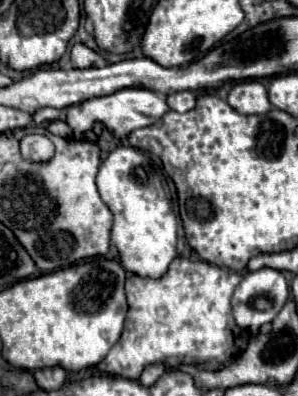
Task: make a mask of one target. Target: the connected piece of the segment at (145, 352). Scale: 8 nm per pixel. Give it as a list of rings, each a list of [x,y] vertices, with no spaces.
[[[175,257],[167,273],[159,279],[145,279],[139,275],[131,275],[125,283],[125,293],[129,303],[125,329],[119,341],[107,353],[107,357],[97,365],[99,371],[105,371],[109,375],[121,375],[127,379],[139,379],[143,367],[157,361],[163,361],[167,365],[179,365],[179,363],[207,365],[211,367],[211,371],[225,367],[247,347],[249,339],[249,335],[241,327],[237,327],[231,313],[231,295],[239,283],[241,275],[235,271],[221,269],[207,261],[191,261],[185,257]]]

